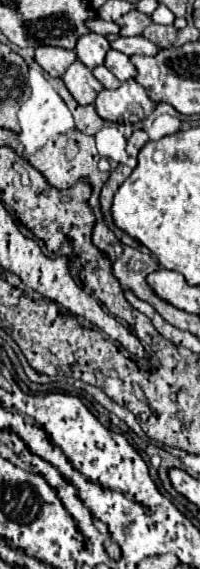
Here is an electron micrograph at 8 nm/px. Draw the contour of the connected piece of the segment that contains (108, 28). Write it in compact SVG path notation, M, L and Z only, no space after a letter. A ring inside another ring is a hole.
M95 18L95 20L89 20L87 26L97 32L97 34L103 34L103 36L109 36L109 34L119 34L121 26L115 24L115 22L105 22L103 18Z

